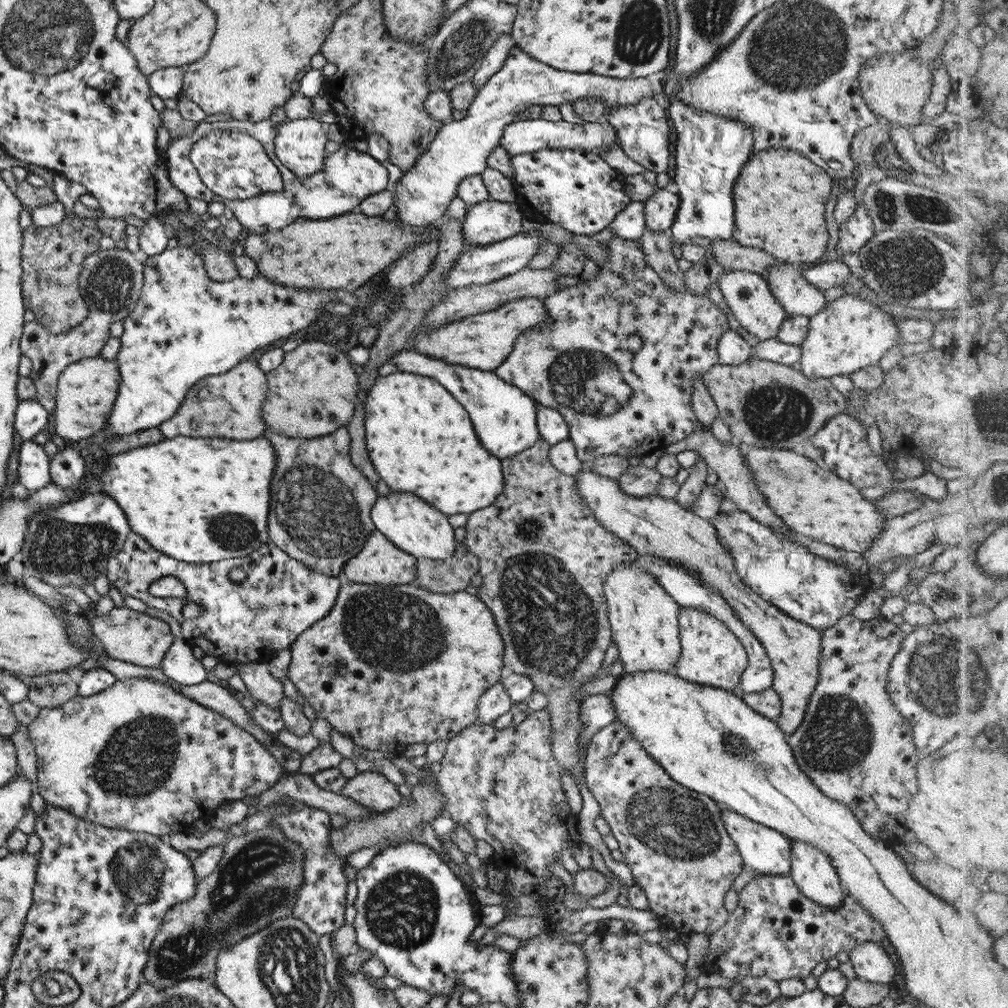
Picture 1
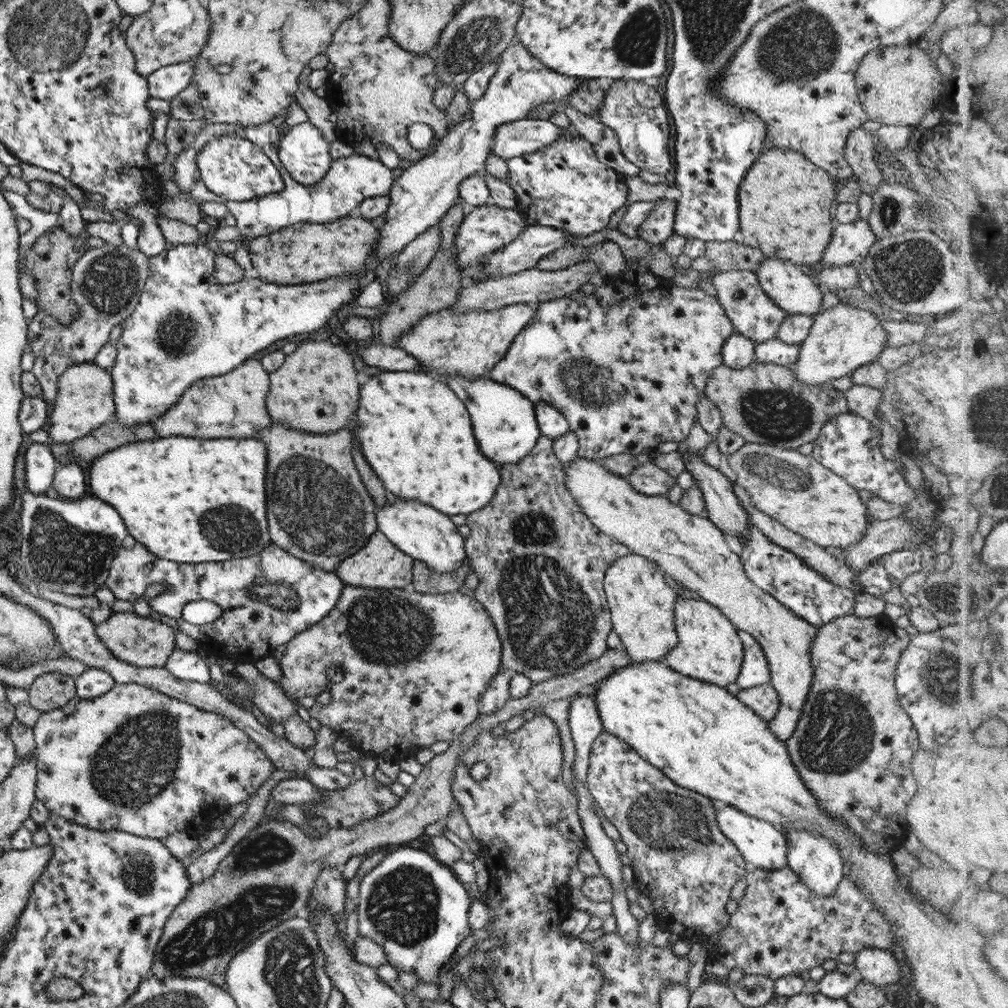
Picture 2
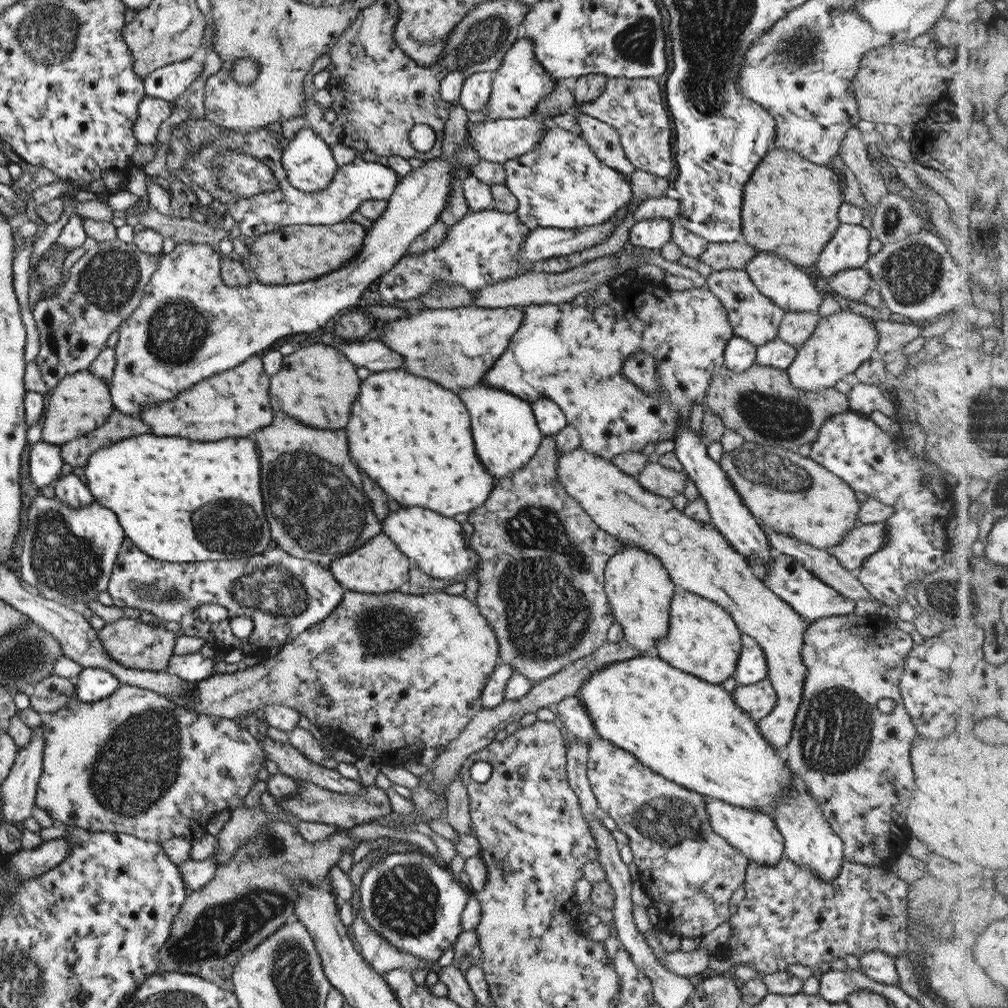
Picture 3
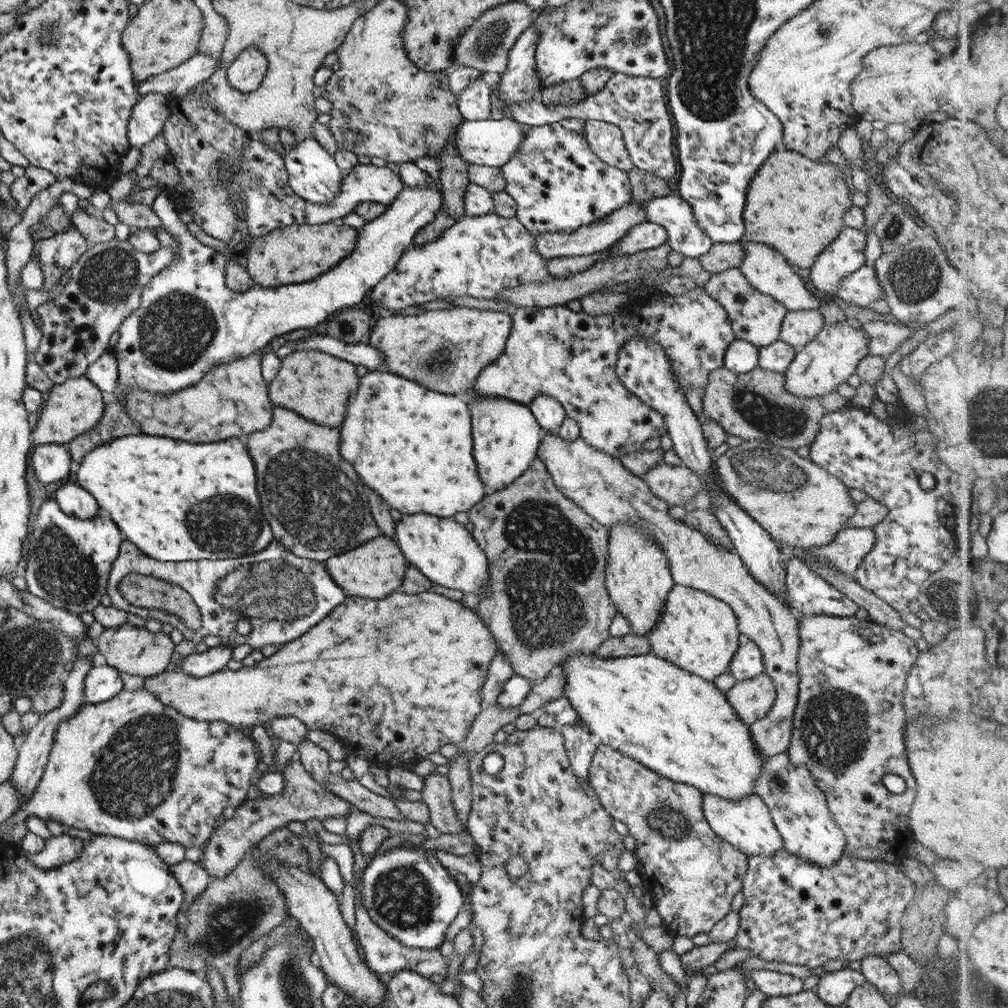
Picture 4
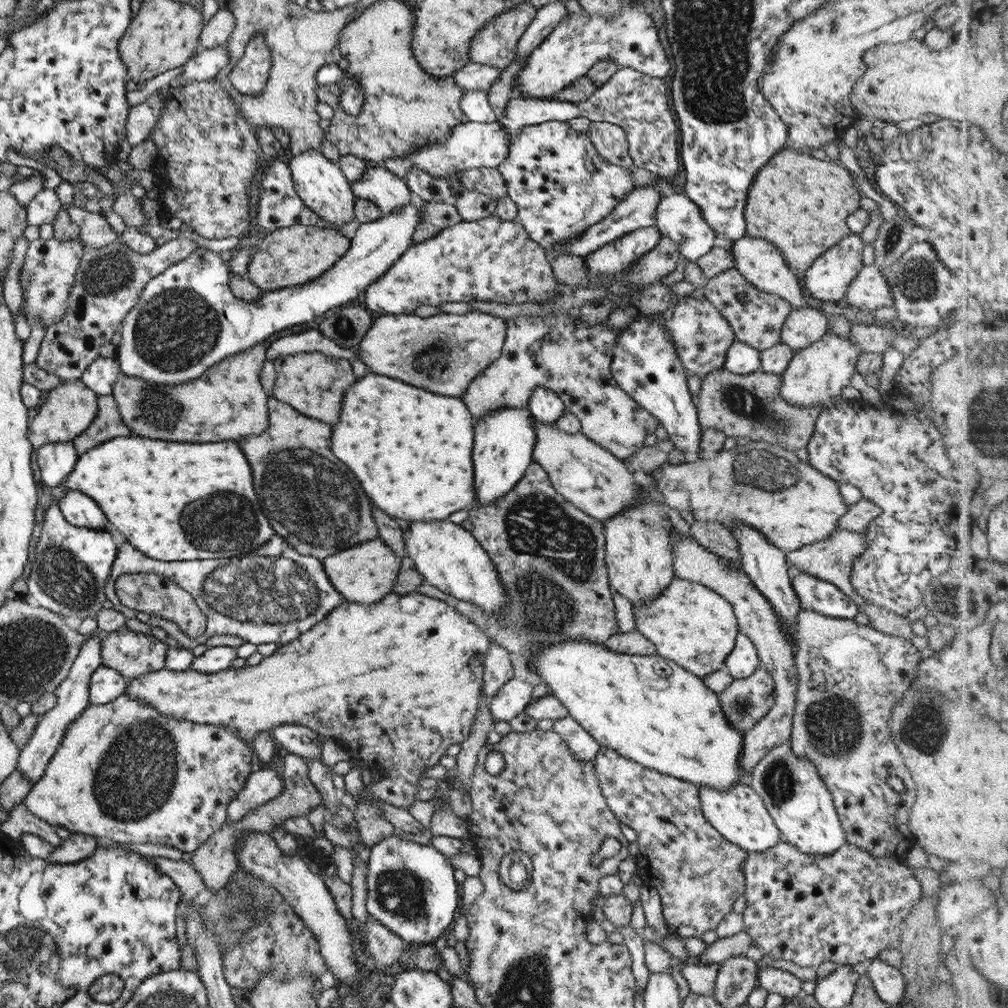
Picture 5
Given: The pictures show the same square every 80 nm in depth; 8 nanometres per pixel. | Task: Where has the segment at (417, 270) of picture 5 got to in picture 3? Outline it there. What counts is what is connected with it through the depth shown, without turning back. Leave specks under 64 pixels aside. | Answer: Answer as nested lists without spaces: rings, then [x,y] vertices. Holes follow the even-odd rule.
[[[493,208],[467,211],[455,224],[452,224],[443,240],[432,249],[415,256],[403,256],[391,269],[382,274],[376,285],[376,294],[382,304],[392,304],[397,300],[413,300],[430,290],[432,284],[448,282],[458,284],[474,292],[488,284],[523,275],[527,268],[515,262],[520,244],[529,229],[519,222],[514,212],[509,214]]]

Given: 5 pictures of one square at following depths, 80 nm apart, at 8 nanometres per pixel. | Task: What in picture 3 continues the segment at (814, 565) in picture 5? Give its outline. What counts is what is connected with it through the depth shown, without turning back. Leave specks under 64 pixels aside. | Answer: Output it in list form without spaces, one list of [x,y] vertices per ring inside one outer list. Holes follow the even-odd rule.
[[[882,522],[858,525],[847,531],[841,542],[825,550],[834,556],[845,570],[856,573],[863,561],[883,544],[885,535]]]

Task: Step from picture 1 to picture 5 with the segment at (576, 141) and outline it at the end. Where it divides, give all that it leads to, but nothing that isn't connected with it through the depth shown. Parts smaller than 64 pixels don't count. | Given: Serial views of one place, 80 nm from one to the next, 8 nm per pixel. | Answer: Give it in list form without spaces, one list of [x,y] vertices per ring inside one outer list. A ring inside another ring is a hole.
[[[466,121],[454,126],[449,134],[449,138],[445,142],[433,143],[424,148],[419,148],[419,150],[413,150],[407,156],[387,158],[387,160],[380,163],[382,168],[401,179],[408,173],[409,169],[417,169],[430,174],[432,177],[445,179],[463,169],[497,168],[505,160],[511,141],[511,135],[507,135],[503,131],[503,126],[499,125],[496,121],[491,123]]]

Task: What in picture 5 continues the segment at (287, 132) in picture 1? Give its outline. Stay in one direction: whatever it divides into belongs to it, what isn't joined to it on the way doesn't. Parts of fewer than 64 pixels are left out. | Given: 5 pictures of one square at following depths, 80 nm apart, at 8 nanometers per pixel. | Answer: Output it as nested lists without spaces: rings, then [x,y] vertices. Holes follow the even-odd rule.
[[[313,149],[291,156],[287,168],[292,178],[293,190],[302,203],[318,216],[321,223],[341,230],[342,234],[350,235],[351,230],[357,225],[353,212],[355,199],[341,169],[323,157],[320,151]]]

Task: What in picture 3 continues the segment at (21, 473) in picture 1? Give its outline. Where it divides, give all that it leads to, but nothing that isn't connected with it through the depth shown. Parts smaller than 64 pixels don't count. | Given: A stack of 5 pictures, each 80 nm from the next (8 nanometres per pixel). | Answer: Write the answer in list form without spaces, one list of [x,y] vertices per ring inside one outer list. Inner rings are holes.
[[[39,440],[31,444],[30,448],[29,478],[37,488],[46,491],[49,482],[58,478],[66,470],[60,455],[60,445],[47,444]]]

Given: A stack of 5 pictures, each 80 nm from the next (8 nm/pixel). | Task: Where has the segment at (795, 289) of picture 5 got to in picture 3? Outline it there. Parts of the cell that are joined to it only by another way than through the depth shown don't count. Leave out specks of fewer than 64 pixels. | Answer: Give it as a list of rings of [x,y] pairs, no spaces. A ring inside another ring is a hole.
[[[757,251],[745,264],[744,272],[747,273],[749,281],[755,288],[769,300],[772,300],[785,312],[811,311],[816,312],[821,303],[821,295],[813,286],[813,277],[807,276],[798,270],[791,262],[776,254],[769,254],[765,251]]]

